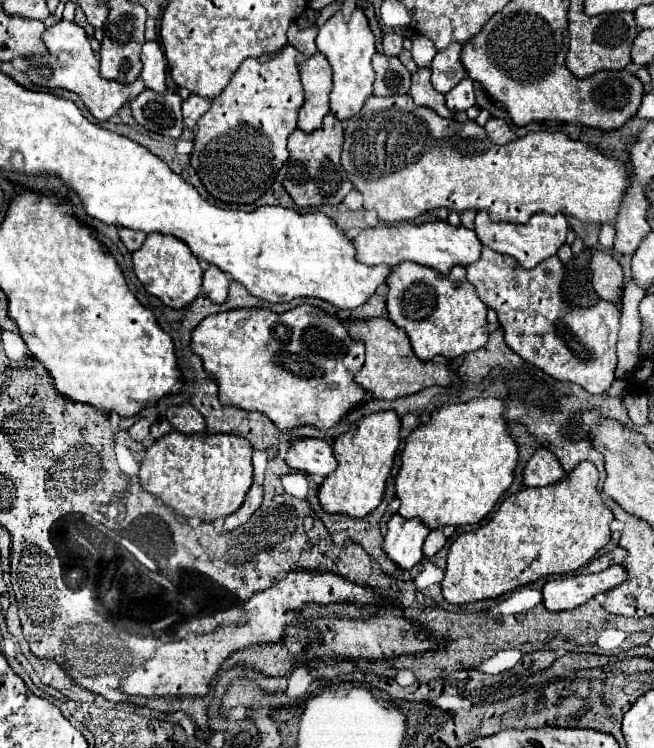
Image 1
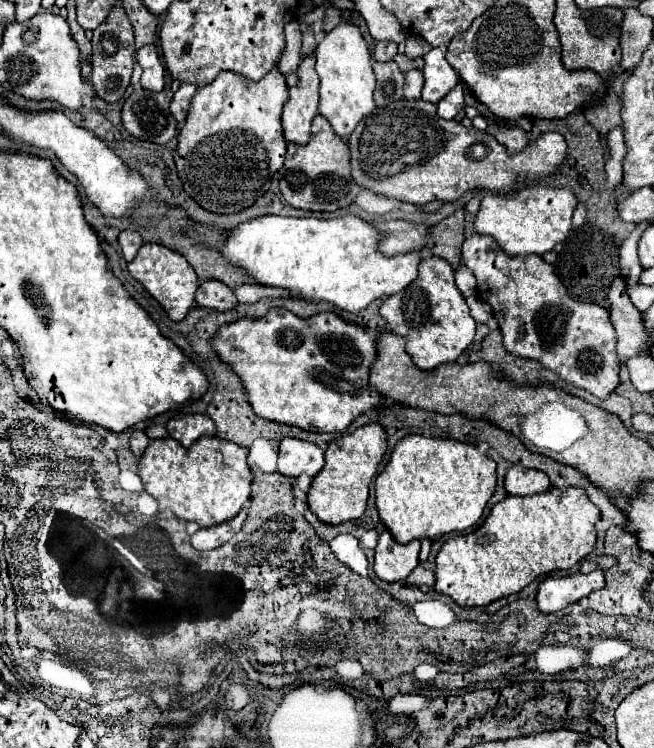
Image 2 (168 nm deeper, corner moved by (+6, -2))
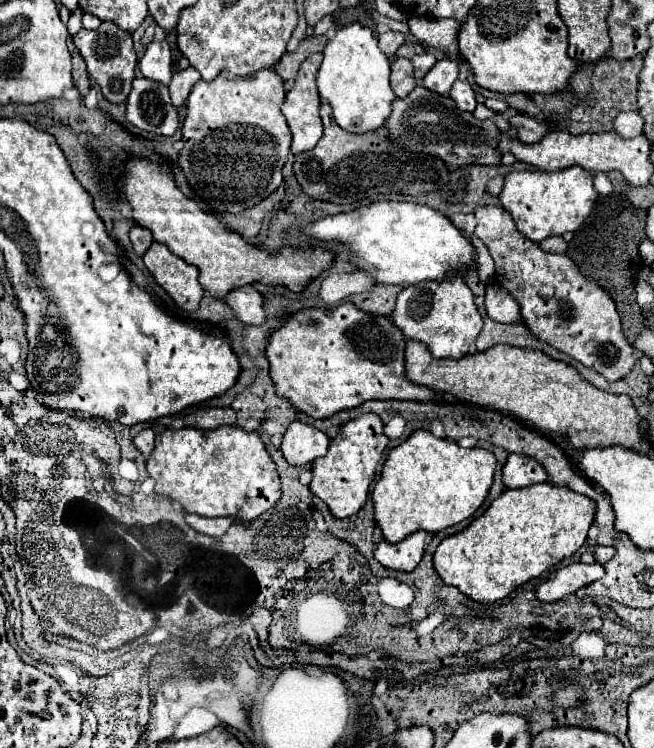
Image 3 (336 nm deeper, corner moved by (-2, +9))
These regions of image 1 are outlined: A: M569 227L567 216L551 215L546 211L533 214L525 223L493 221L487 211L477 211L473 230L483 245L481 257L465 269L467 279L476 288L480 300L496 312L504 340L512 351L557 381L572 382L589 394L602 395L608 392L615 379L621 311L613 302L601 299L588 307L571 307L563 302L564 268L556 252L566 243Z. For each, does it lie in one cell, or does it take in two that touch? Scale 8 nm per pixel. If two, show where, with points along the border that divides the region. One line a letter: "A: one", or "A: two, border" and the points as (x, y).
A: two, border (483, 245), (511, 256), (527, 268), (533, 267), (550, 255), (555, 255)

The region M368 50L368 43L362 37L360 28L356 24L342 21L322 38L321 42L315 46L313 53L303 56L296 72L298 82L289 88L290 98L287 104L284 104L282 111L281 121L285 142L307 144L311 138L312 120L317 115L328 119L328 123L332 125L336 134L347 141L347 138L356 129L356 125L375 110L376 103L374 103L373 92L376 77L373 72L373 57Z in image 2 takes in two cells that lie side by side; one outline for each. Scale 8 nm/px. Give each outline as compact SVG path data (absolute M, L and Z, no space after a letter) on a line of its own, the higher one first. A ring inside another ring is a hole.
M342 21L315 46L315 69L319 76L319 115L328 119L334 131L347 141L356 125L375 110L373 92L376 77L368 43L356 24Z
M313 53L303 56L298 82L290 87L290 98L282 111L282 126L287 143L307 144L311 138L314 118L319 115L319 76Z

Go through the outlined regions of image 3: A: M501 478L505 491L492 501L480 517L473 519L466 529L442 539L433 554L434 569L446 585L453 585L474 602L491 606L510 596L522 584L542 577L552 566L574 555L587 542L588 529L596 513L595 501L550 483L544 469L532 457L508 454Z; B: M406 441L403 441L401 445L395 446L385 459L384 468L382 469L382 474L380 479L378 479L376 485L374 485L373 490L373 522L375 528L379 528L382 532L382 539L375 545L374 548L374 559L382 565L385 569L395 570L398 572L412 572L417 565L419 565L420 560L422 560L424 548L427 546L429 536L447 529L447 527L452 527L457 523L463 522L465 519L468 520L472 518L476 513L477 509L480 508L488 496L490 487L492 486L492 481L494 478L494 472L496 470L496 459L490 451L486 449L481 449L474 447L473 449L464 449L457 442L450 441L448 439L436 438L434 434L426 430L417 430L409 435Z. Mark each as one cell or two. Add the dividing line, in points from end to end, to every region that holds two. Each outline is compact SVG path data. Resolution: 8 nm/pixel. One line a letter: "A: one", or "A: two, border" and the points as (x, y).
A: two, border (547, 481), (538, 482), (530, 486), (505, 488)
B: two, border (429, 535), (425, 531), (414, 531), (402, 540), (394, 543), (382, 540)

